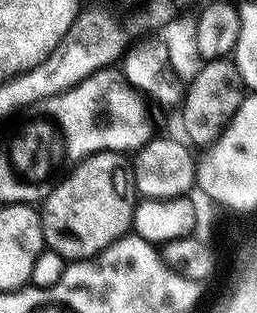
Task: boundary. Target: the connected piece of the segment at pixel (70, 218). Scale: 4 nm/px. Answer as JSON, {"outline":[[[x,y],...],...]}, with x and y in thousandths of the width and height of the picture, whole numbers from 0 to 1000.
{"outline":[[[412,479],[346,492],[288,534],[292,543],[245,585],[218,591],[163,649],[167,767],[179,796],[233,812],[265,840],[335,837],[377,821],[409,792],[514,744],[533,655],[533,610],[514,521],[479,486]]]}

